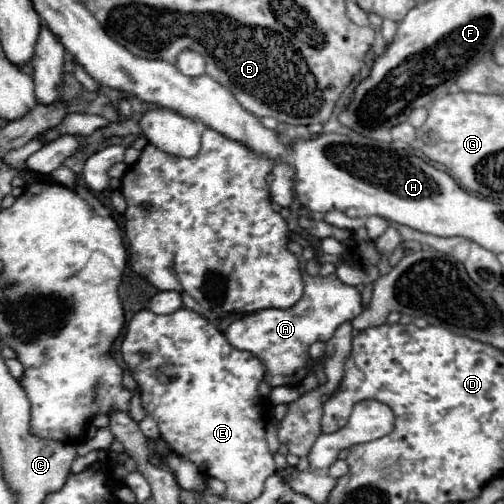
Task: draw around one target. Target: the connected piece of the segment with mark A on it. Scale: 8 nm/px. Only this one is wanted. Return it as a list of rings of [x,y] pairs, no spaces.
[[[334,273],[328,277],[306,275],[304,295],[294,307],[248,313],[234,321],[224,335],[232,347],[250,351],[260,357],[260,361],[266,365],[264,379],[268,385],[296,385],[308,373],[306,361],[310,359],[310,345],[314,341],[328,341],[342,323],[352,321],[362,311],[364,307],[360,305],[360,293],[356,287],[344,285]]]

